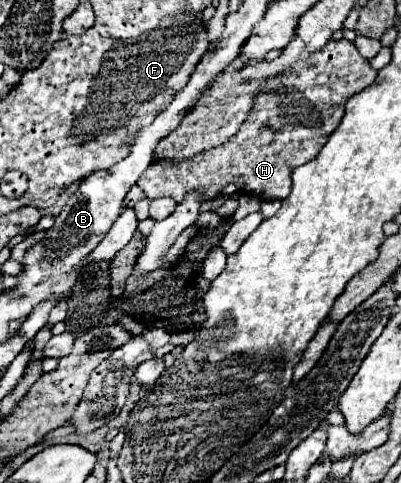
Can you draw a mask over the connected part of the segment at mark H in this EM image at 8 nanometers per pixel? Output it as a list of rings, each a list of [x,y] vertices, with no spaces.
[[[345,38],[329,40],[323,50],[313,54],[309,66],[281,74],[277,88],[255,96],[247,120],[233,138],[187,162],[155,162],[137,184],[149,198],[169,196],[175,202],[195,188],[205,188],[203,200],[209,200],[227,184],[237,184],[239,192],[255,194],[261,200],[283,200],[291,192],[293,168],[319,154],[329,134],[341,122],[347,96],[361,92],[375,76],[377,70],[357,52],[353,42]]]

